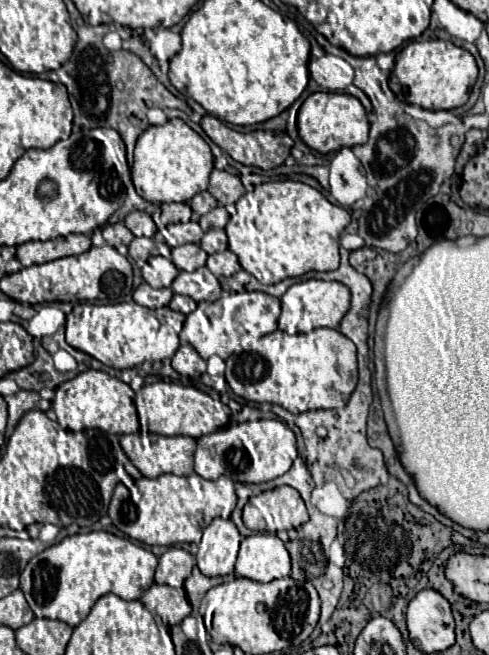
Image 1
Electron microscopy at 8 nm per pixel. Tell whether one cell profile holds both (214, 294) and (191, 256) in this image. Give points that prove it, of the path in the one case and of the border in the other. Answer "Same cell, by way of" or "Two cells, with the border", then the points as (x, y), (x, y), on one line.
Two cells, with the border (181, 271), (194, 272), (194, 270), (197, 270), (198, 268), (201, 268), (202, 266), (206, 265)

